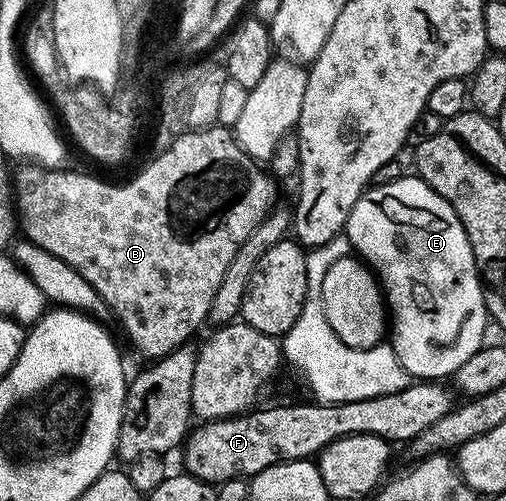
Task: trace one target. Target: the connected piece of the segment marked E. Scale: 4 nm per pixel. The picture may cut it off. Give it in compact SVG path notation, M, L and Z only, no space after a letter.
M403 176L391 184L373 186L366 189L361 199L355 204L355 208L351 208L351 216L347 220L343 234L346 239L349 237L350 244L357 249L354 250L356 257L371 267L373 273L377 276L377 281L381 283L387 303L387 314L391 319L391 338L393 334L391 345L395 356L398 357L399 364L409 375L417 380L445 380L452 376L460 366L467 364L467 360L471 360L471 356L475 356L475 352L481 349L486 341L485 322L487 323L487 315L485 312L485 297L481 291L481 275L477 272L477 261L471 252L467 232L463 228L459 216L455 216L451 204L447 204L447 200L443 200L443 196L436 194L423 179L416 176L410 176L410 178Z

